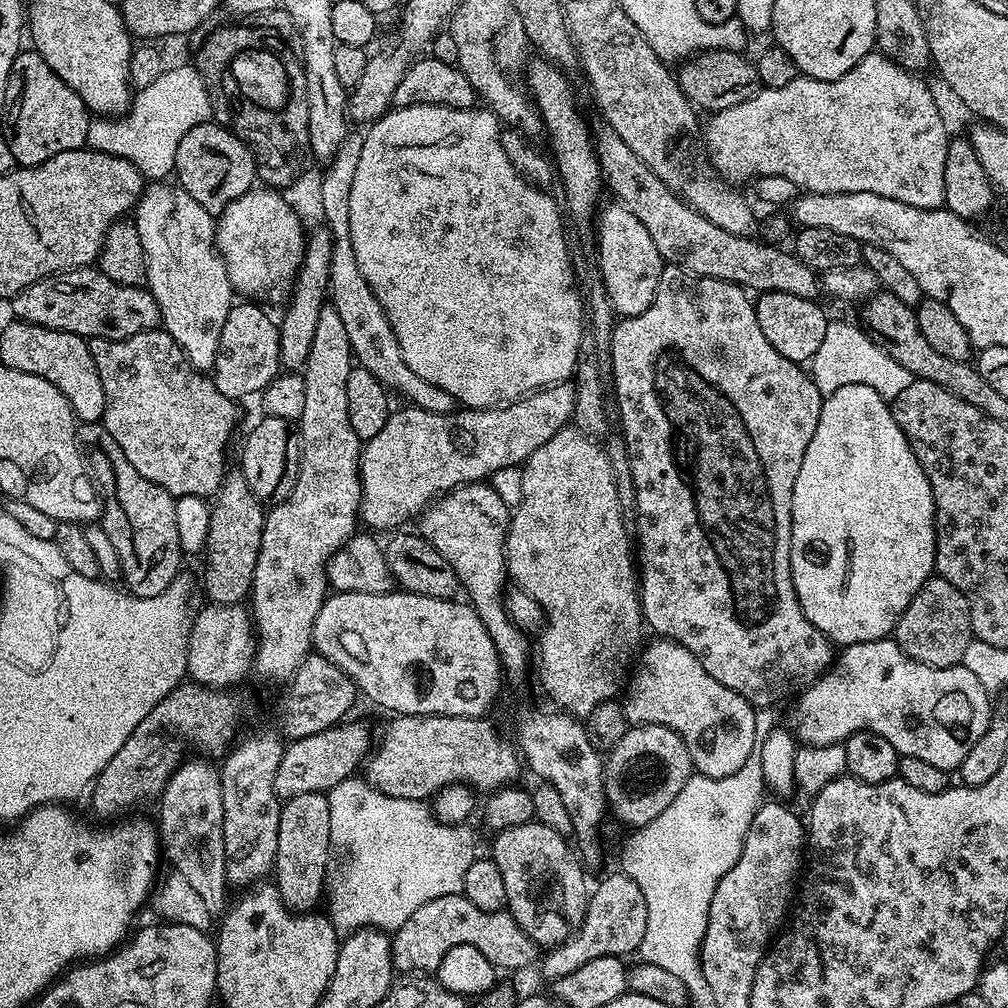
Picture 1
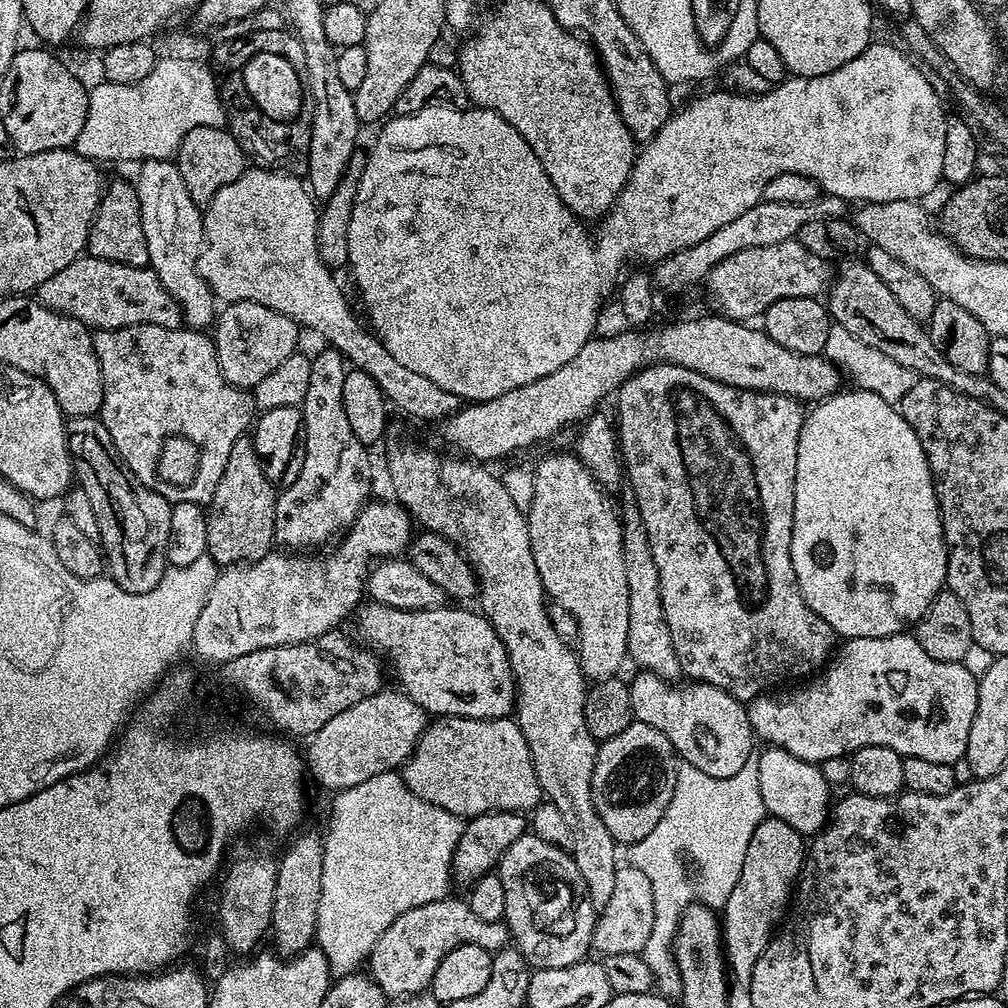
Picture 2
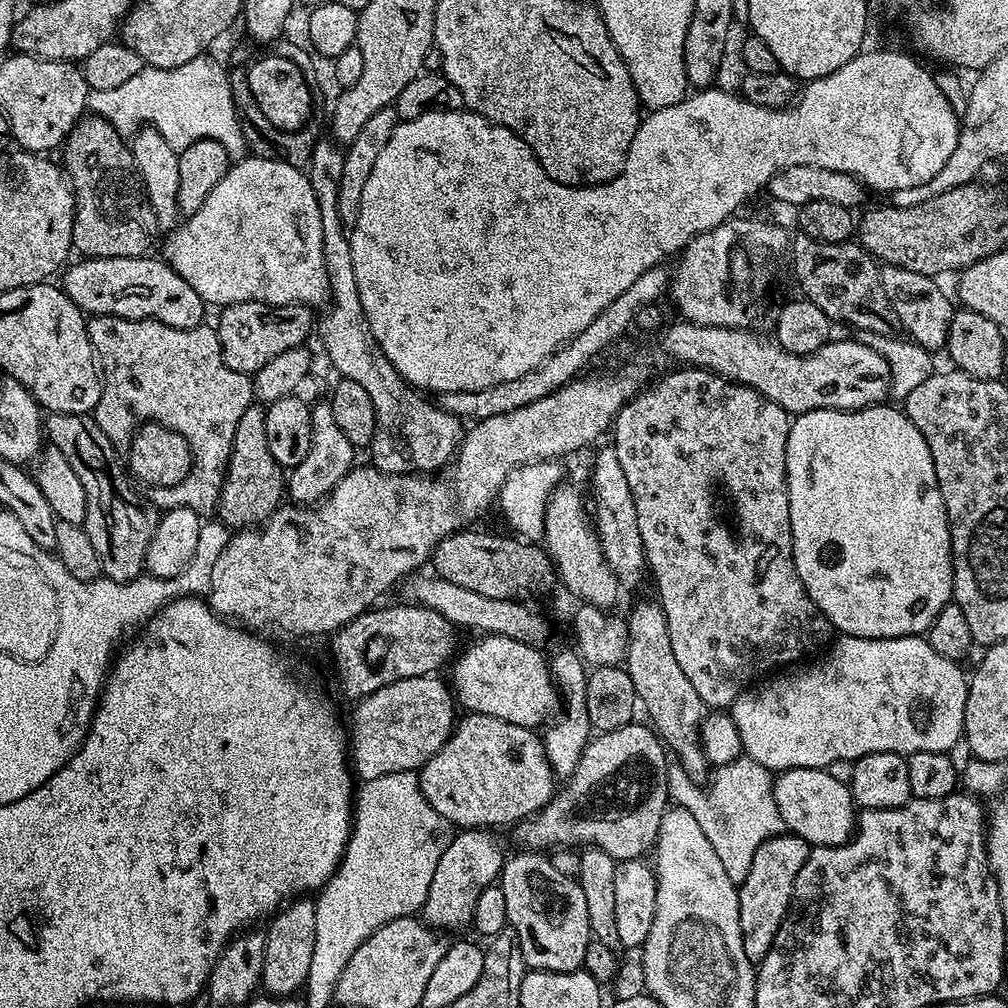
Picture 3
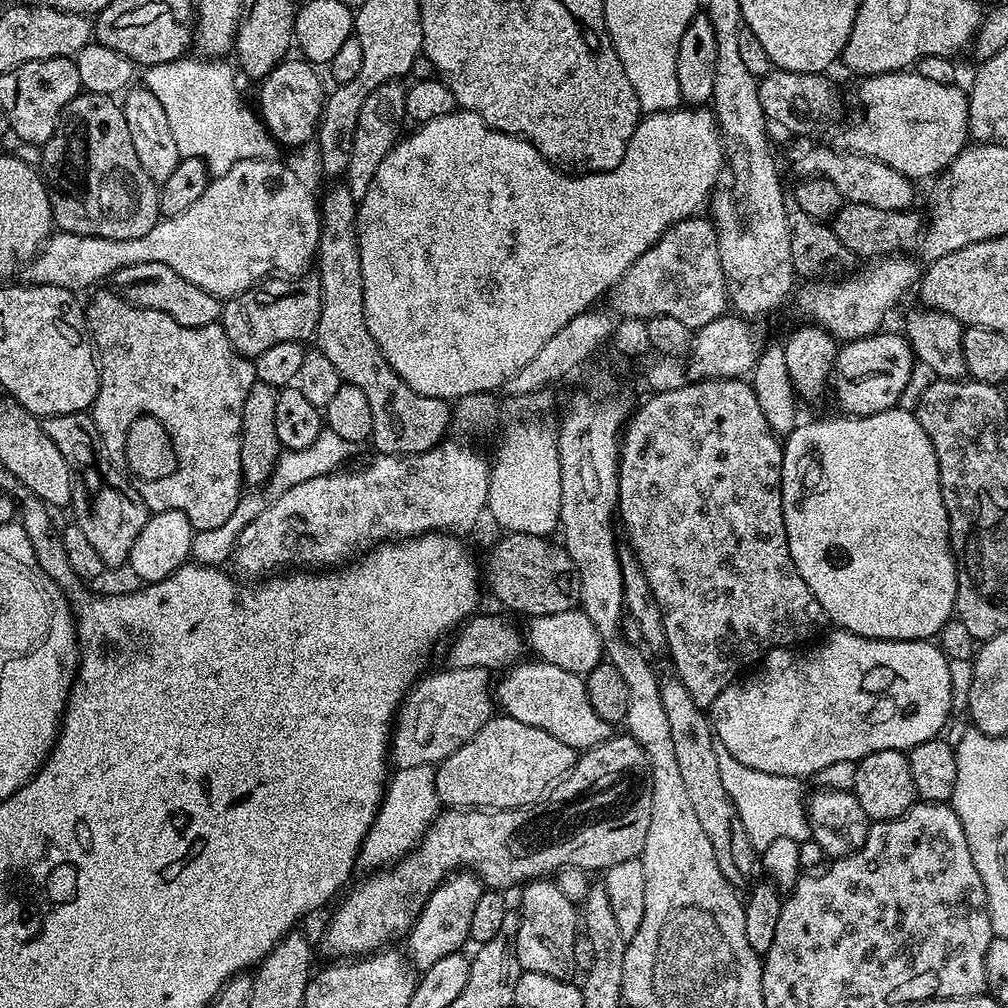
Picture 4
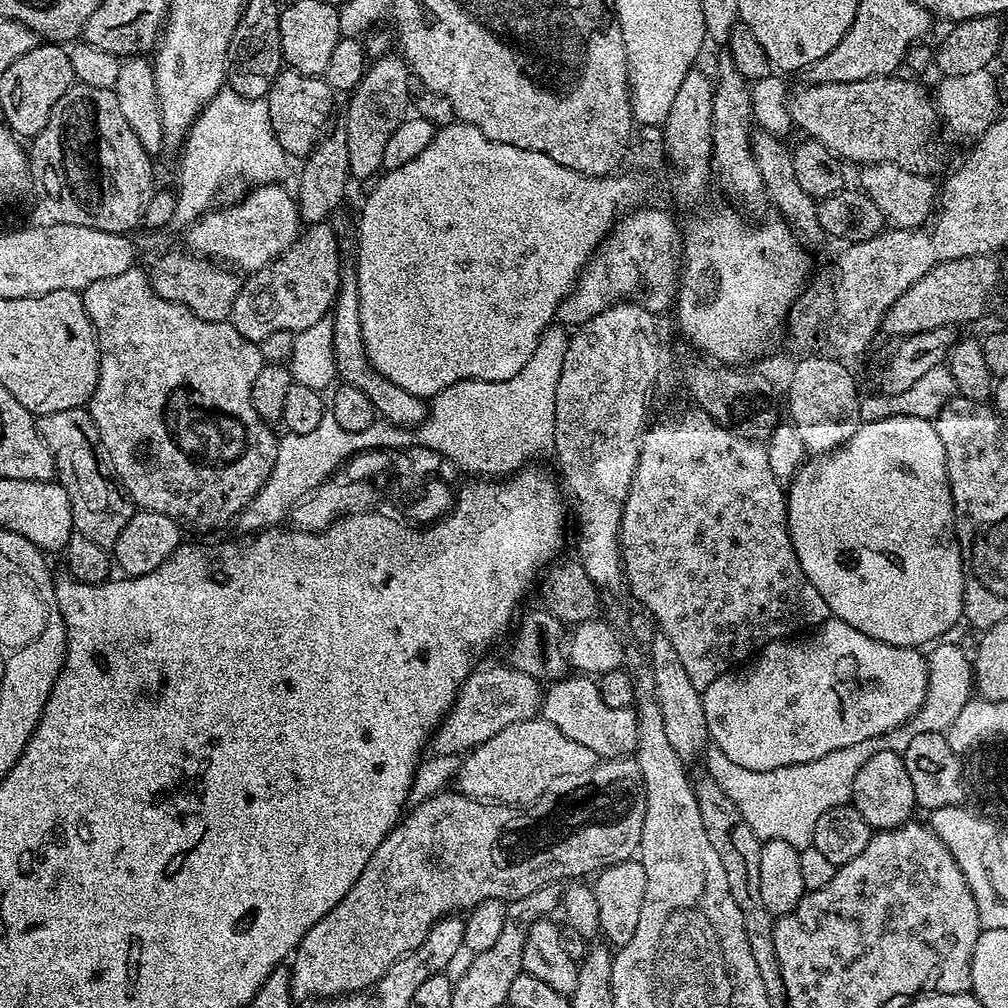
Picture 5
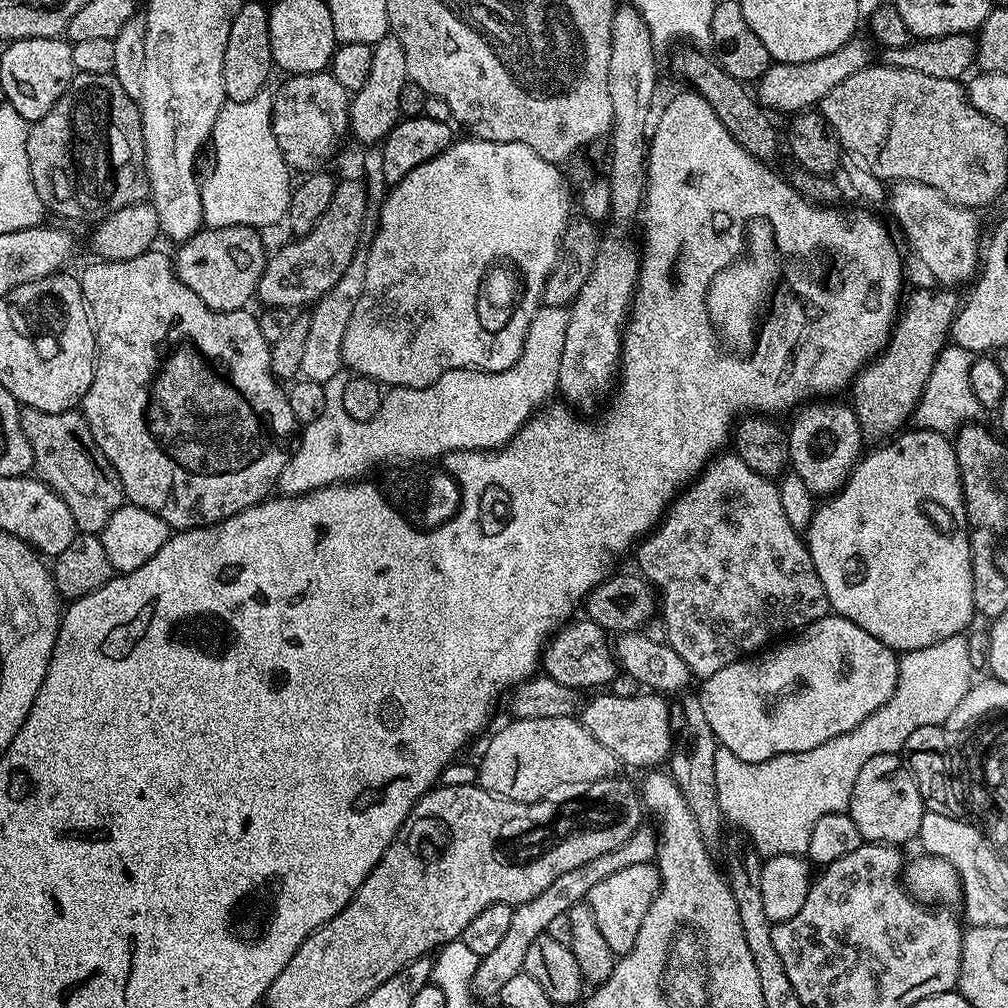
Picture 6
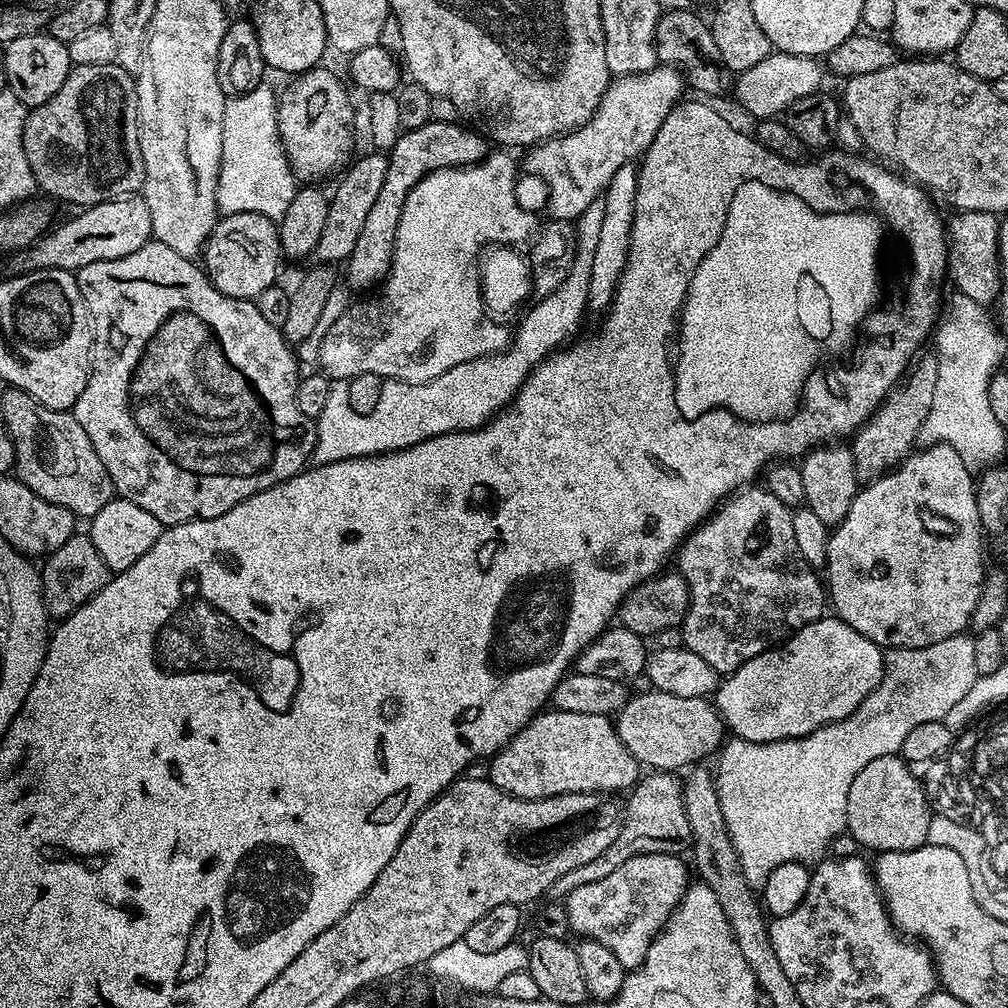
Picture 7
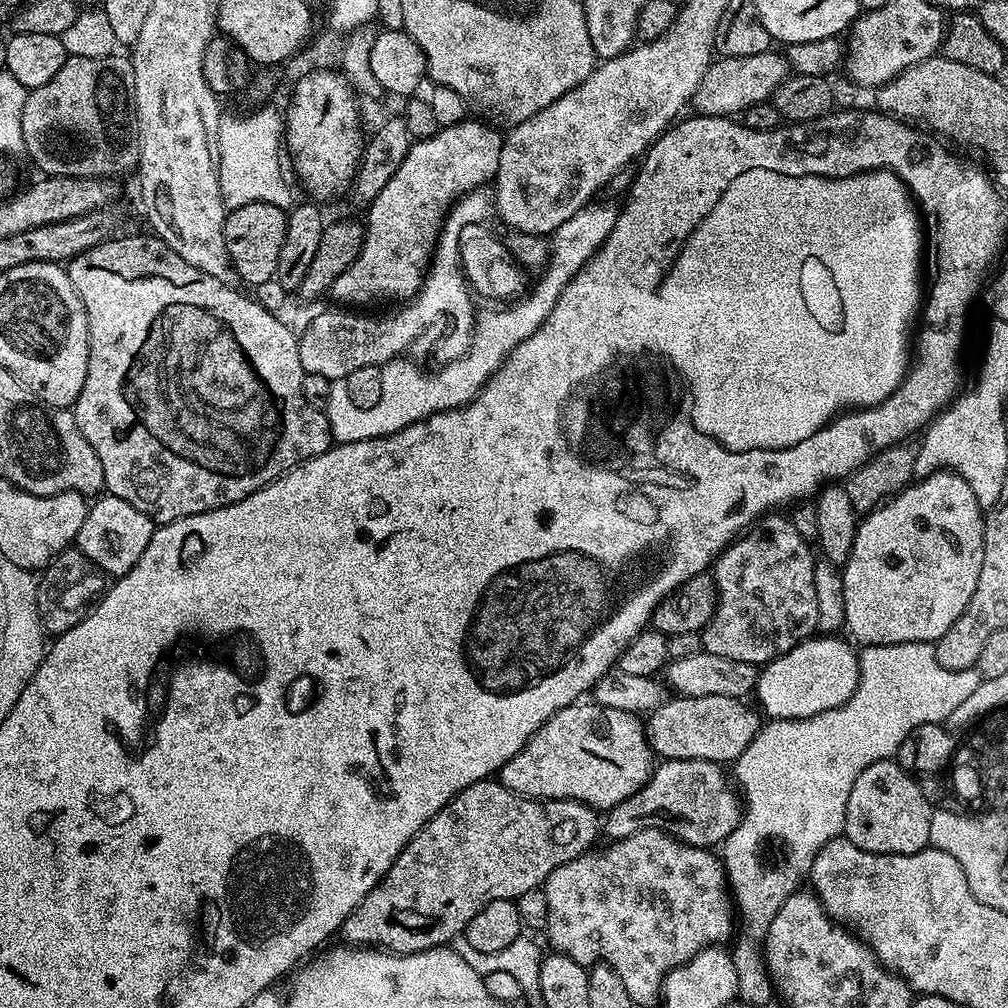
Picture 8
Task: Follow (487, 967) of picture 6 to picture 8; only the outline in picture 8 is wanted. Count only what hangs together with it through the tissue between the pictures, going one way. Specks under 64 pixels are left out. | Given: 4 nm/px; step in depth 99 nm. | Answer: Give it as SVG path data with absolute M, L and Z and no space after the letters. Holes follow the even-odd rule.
M661 759L653 767L652 776L645 782L644 786L630 794L618 806L607 809L606 819L602 824L602 832L609 841L615 842L624 840L630 834L641 832L647 828L660 828L664 832L669 832L677 840L686 842L690 846L699 848L715 849L723 845L724 840L735 830L740 821L742 811L742 800L723 767L709 760L666 760Z

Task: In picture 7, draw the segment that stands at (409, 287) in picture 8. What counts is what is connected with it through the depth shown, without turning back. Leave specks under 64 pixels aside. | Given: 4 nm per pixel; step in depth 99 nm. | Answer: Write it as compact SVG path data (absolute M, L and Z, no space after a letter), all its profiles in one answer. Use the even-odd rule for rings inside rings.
M429 119L427 123L420 124L409 132L401 131L396 144L387 153L386 182L382 182L382 190L378 190L378 199L374 202L370 215L366 217L362 234L358 234L358 242L354 242L354 250L346 261L346 284L349 289L368 288L371 284L379 285L388 275L388 267L392 264L394 238L398 230L398 218L402 218L406 194L414 190L420 179L439 168L463 168L469 164L476 164L490 151L485 137L463 123L447 124L433 119Z

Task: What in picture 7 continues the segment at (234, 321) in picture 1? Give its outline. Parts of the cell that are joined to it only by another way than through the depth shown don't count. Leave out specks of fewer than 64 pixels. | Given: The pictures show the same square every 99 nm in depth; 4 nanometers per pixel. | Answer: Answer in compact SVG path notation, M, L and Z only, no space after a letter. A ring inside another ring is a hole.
M361 155L353 159L347 171L335 181L336 189L331 189L328 202L326 226L322 230L322 238L318 238L318 246L314 253L317 261L347 261L349 254L354 250L354 242L358 242L358 234L362 234L366 217L370 215L370 210L378 199L378 190L382 190L382 182L386 182L387 169L387 155Z

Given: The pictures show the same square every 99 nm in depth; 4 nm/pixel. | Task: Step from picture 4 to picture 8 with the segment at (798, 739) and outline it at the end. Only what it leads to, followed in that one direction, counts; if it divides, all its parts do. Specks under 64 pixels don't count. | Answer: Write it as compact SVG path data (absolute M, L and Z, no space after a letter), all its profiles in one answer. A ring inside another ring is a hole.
M813 634L794 646L794 650L759 669L754 689L755 703L768 720L810 718L834 710L849 700L860 681L860 657L847 639L840 638L836 634Z

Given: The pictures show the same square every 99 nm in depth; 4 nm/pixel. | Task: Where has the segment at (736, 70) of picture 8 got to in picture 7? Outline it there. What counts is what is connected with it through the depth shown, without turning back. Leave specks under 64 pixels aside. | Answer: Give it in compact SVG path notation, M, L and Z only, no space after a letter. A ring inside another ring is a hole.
M773 51L762 62L750 66L750 70L739 73L734 80L734 93L740 99L740 104L756 116L757 121L779 117L788 111L788 107L798 98L806 98L810 94L821 91L820 84L826 77L825 69L819 59L810 56L795 56L785 52Z

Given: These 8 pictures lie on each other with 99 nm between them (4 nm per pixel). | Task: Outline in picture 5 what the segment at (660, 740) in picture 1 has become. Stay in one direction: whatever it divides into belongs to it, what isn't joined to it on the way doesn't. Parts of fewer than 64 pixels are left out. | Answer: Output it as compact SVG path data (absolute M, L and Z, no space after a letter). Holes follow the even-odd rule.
M601 759L581 784L584 785L574 789L568 800L556 796L527 806L472 800L459 790L445 790L417 803L413 812L409 811L389 832L378 850L370 854L366 870L358 874L358 882L350 886L346 898L326 918L310 926L306 938L302 938L290 960L293 997L312 1002L317 998L363 993L379 984L390 966L418 950L432 927L451 912L467 913L478 902L490 898L505 902L526 898L526 894L534 894L534 890L542 890L547 884L584 878L587 872L596 874L633 859L640 851L642 822L646 822L644 779L636 759Z

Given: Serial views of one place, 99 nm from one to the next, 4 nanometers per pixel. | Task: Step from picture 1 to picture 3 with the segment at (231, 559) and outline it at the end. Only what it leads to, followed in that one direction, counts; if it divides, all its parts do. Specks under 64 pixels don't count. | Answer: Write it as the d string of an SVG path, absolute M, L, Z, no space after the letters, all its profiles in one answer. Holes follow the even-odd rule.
M253 406L238 418L238 426L234 430L228 469L220 491L219 519L232 530L251 529L269 520L281 507L285 496L286 472L278 462L274 462L274 454L270 454L270 445L266 443L264 408Z

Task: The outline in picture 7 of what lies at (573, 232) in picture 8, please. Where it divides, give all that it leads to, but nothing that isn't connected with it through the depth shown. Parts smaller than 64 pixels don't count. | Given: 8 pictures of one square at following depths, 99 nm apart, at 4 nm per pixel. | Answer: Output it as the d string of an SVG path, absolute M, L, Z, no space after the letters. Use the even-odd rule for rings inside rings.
M603 198L586 206L579 220L575 221L576 257L570 274L566 274L566 282L562 282L554 294L541 296L535 301L537 304L517 326L514 339L499 354L462 362L430 382L411 384L405 380L384 380L382 398L378 398L378 406L374 406L370 414L350 410L348 381L333 379L330 395L326 397L326 407L314 422L316 449L312 452L312 460L316 464L333 464L346 458L397 452L447 432L469 432L482 428L496 413L507 408L532 369L538 367L547 356L565 347L586 313L590 270L594 266L594 250L598 247L605 215L606 202Z

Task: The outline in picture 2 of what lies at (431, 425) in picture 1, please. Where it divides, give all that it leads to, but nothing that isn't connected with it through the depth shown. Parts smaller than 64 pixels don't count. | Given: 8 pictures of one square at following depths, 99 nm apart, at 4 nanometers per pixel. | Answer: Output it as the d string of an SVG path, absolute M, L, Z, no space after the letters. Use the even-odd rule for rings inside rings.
M720 314L715 315L700 316L697 320L680 320L677 324L664 324L648 333L644 333L644 330L628 330L632 332L620 332L617 336L608 337L597 335L588 340L586 346L582 346L582 350L578 350L578 354L574 354L574 358L566 362L566 366L558 366L554 374L546 374L546 378L538 378L526 386L518 386L518 390L506 390L506 394L498 394L498 398L472 402L461 407L449 420L443 421L444 440L450 447L457 448L461 457L473 462L512 456L519 448L532 448L535 444L558 435L563 428L587 420L597 411L599 404L596 403L606 399L608 392L615 393L635 372L643 372L654 364L677 364L726 386L745 388L751 392L775 392L777 396L789 396L801 402L827 400L841 391L841 369L831 360L824 359L823 355L786 350L786 346L778 346L778 342L774 342L774 338L770 338L759 327L729 320Z

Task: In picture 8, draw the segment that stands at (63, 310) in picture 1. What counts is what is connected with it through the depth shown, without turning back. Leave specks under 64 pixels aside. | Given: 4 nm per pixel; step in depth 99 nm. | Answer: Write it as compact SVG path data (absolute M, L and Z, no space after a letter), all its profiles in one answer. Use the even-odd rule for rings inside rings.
M250 202L241 208L231 209L224 217L226 250L232 269L248 286L255 286L273 279L278 266L278 254L282 254L282 242L286 238L288 212L270 202Z

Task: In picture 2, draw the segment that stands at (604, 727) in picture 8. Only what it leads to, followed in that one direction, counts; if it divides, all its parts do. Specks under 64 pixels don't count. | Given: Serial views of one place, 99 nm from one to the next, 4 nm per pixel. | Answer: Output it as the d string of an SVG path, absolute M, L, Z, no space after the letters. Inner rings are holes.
M442 716L433 719L420 735L411 758L405 762L402 777L406 786L418 798L459 818L481 816L487 812L524 814L535 808L542 800L530 746L526 746L526 738L522 734L520 725L512 718L475 720L465 716Z

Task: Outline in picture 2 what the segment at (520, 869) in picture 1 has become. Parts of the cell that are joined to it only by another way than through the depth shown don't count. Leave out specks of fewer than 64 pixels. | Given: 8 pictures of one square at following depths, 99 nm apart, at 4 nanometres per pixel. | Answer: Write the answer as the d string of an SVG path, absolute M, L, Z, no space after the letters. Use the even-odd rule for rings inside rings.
M526 834L518 838L518 842L514 842L506 854L502 854L498 875L502 878L502 887L506 889L503 923L508 926L511 943L524 955L527 964L533 969L574 966L589 955L598 910L590 902L586 882L582 882L582 874L578 874L571 851L546 842L541 836Z

